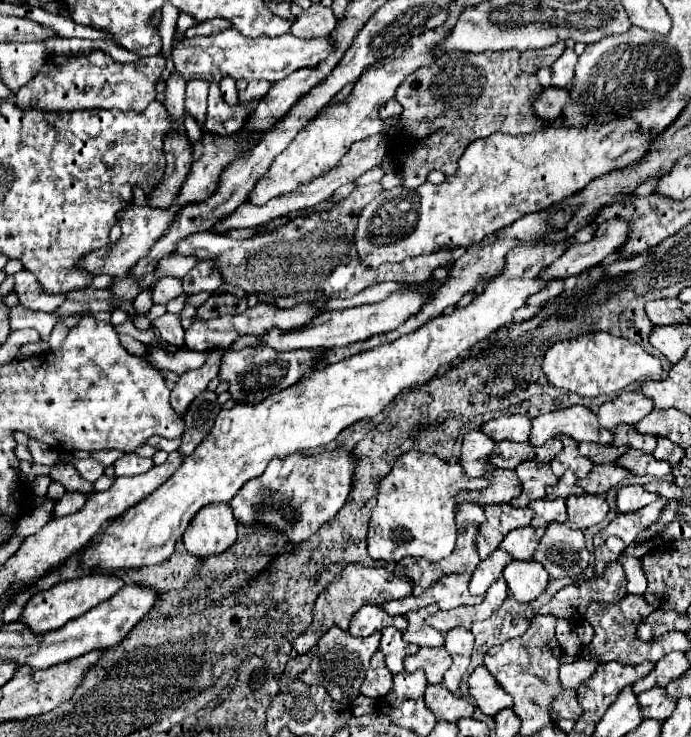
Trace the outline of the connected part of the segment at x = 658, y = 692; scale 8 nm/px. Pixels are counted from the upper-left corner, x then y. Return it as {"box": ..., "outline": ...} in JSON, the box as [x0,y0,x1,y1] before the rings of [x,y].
{"box":[638,687,674,721],"outline":[[[652,687],[644,693],[638,695],[642,713],[646,719],[658,719],[658,721],[666,721],[672,711],[674,711],[674,699],[670,699],[666,695],[666,687]]]}

